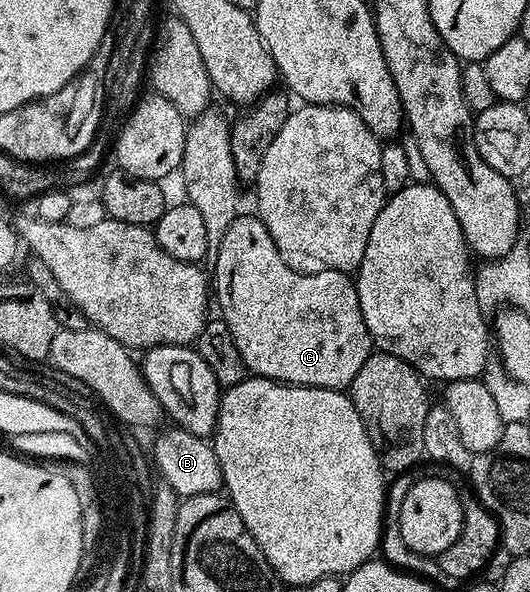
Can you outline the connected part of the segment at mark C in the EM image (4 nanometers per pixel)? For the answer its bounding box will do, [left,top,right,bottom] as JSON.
[211,215,375,389]

